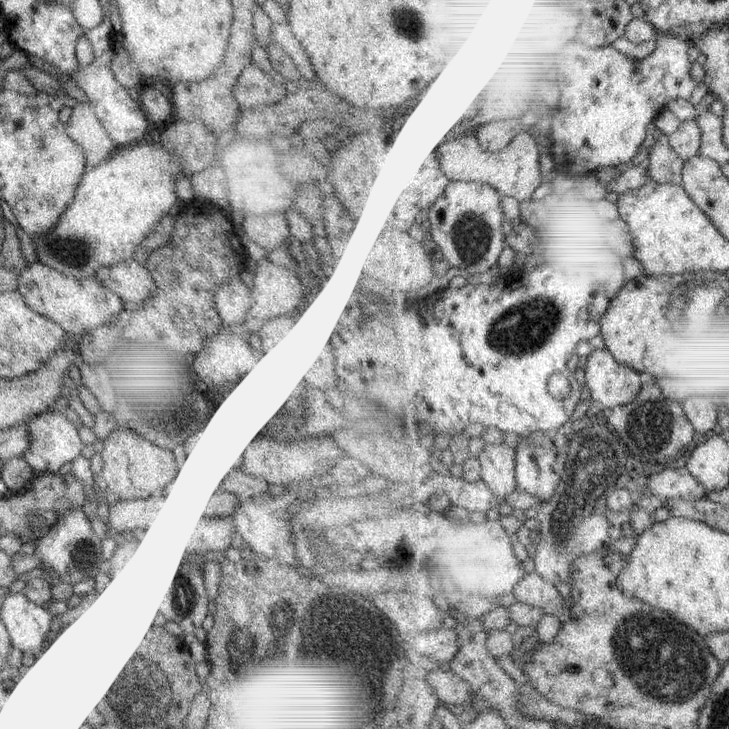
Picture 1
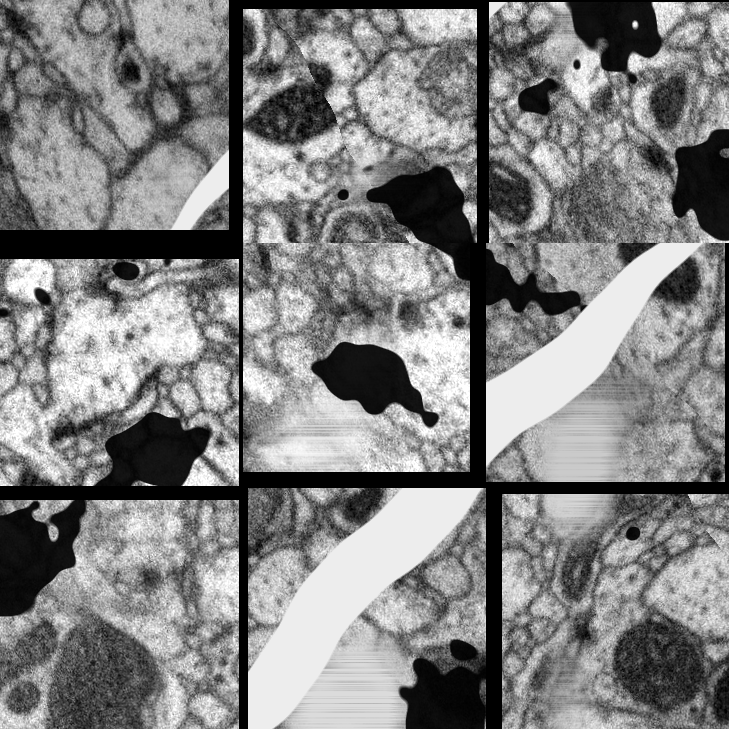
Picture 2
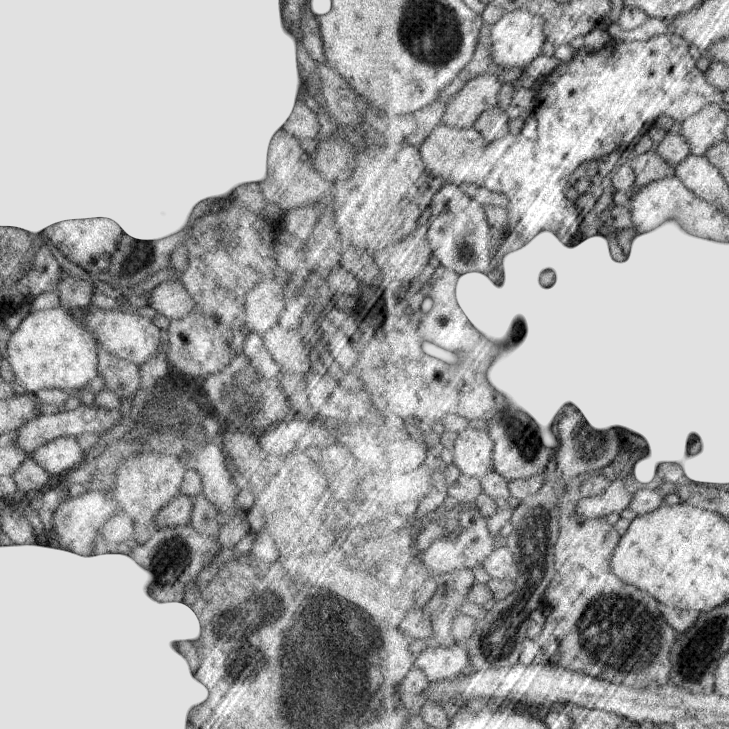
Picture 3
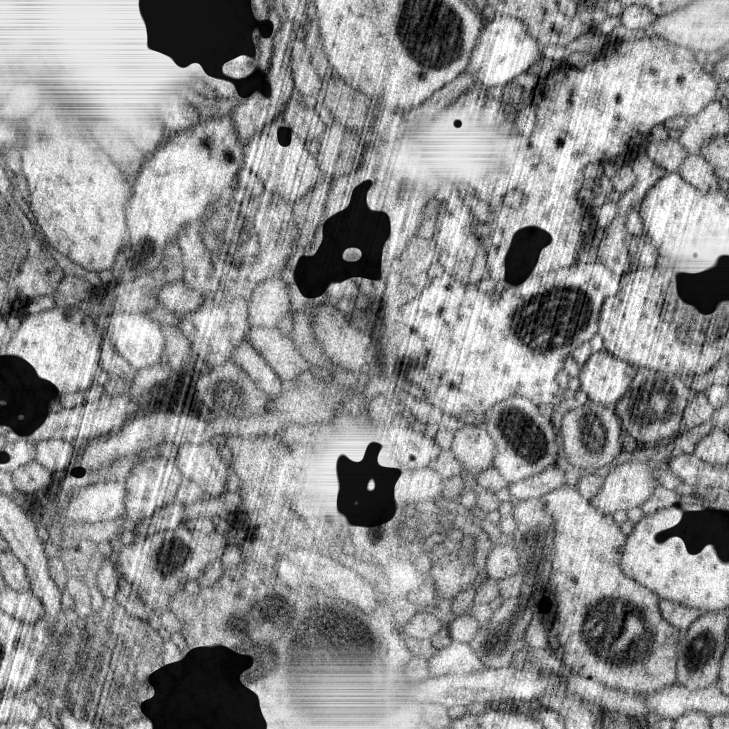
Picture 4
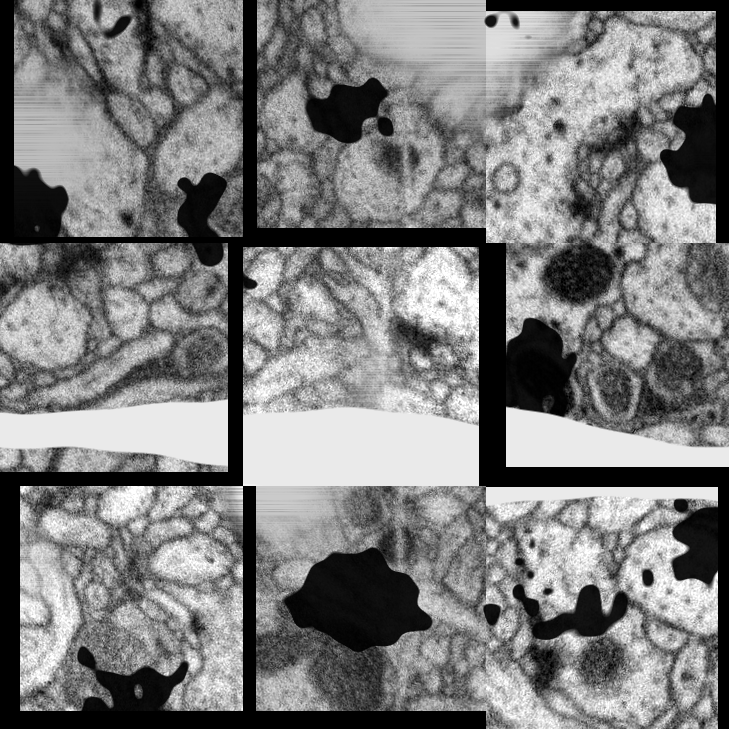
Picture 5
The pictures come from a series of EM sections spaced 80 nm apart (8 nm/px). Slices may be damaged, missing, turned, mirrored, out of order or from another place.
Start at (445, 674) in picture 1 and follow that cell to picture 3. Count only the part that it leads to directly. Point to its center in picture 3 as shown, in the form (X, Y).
(442, 664)

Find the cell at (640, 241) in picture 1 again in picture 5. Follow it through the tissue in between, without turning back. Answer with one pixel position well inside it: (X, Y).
(696, 214)

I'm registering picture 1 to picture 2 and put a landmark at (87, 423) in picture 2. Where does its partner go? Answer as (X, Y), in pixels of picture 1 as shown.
(585, 172)

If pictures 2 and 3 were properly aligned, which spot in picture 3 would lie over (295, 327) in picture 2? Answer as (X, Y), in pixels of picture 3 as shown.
(294, 322)

